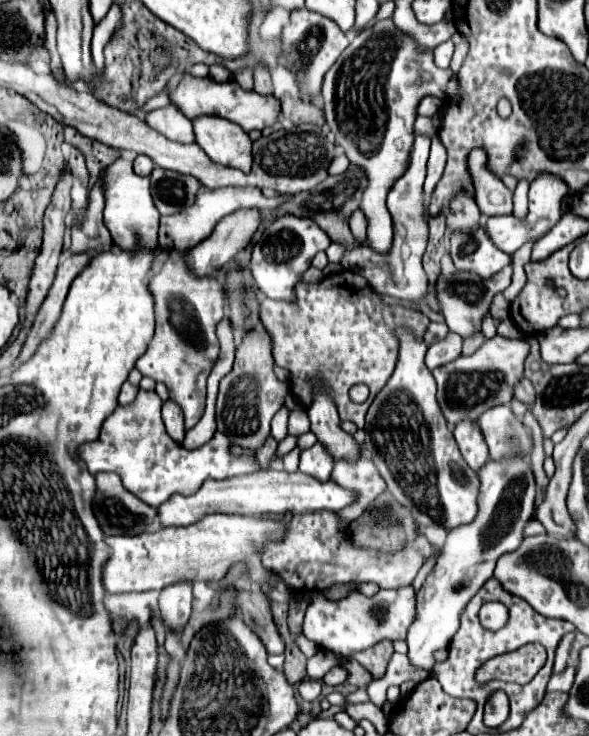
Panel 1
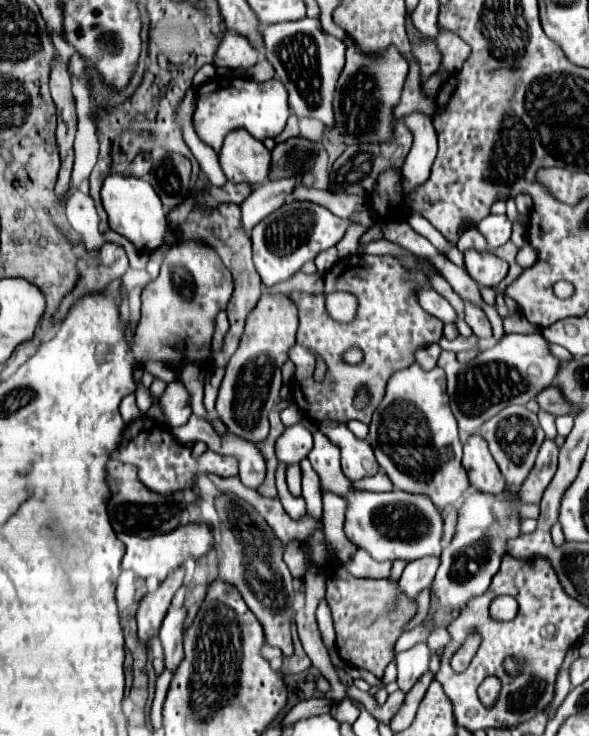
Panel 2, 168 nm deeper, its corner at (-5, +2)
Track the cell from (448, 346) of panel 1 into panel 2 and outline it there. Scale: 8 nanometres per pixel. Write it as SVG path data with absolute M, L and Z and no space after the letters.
M425 346L425 348L419 348L419 350L415 352L415 358L417 358L417 362L419 362L425 370L431 370L431 368L437 366L439 354L441 354L441 348L439 348L439 346Z

